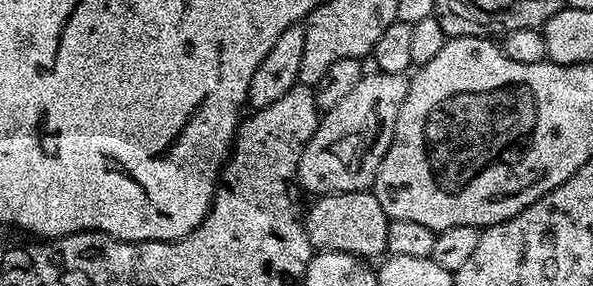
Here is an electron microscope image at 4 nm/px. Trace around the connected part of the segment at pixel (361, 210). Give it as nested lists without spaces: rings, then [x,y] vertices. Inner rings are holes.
[[[373,191],[335,192],[333,196],[319,196],[304,216],[306,233],[313,248],[320,252],[347,252],[359,258],[381,257],[386,252],[390,217],[384,214],[384,206],[375,198]]]

